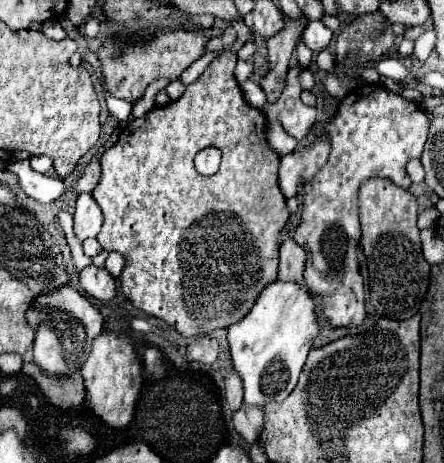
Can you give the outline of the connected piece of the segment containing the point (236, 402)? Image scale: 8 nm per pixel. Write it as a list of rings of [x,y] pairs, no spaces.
[[[230,364],[230,368],[228,368],[228,376],[224,378],[224,382],[226,382],[226,400],[228,400],[230,408],[232,408],[232,410],[238,410],[238,408],[242,406],[242,394],[244,394],[244,390],[242,390],[240,376],[238,376],[236,370],[232,368],[232,364]]]

